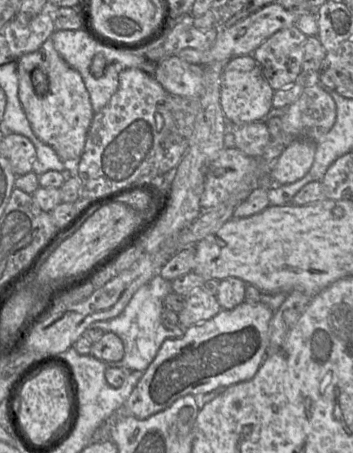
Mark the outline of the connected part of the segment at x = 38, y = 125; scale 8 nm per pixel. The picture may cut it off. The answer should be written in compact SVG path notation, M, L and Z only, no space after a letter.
M50 37L38 50L27 53L17 60L17 73L18 97L33 133L52 147L62 161L77 163L84 151L87 133L94 117L90 96L79 72L63 60Z

